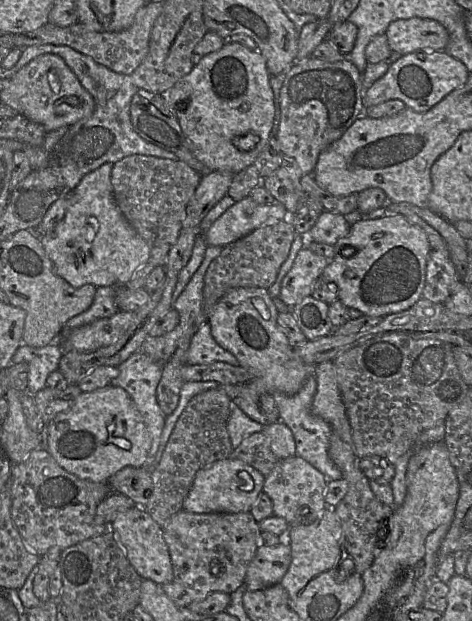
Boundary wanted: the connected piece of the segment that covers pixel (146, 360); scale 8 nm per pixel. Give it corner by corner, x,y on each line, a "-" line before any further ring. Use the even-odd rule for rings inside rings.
136,352
118,366
119,375
110,385
125,390
140,412
151,436
149,459
153,459
160,445
166,416
156,397
162,377
162,366
155,364
148,355

